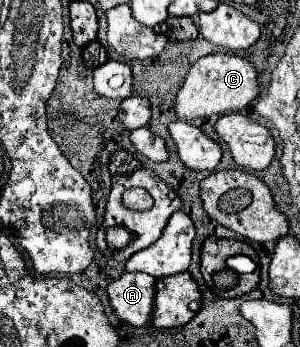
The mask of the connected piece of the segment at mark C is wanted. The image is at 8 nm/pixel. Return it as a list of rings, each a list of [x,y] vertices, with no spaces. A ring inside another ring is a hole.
[[[215,53],[201,57],[191,65],[181,89],[175,95],[173,111],[177,119],[193,123],[195,119],[239,111],[245,105],[249,105],[257,95],[259,95],[259,83],[251,63],[233,53]]]

